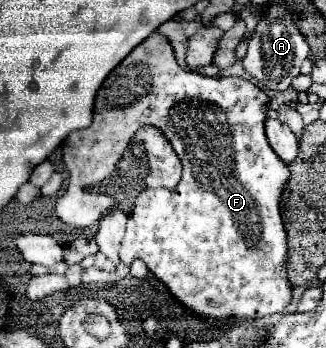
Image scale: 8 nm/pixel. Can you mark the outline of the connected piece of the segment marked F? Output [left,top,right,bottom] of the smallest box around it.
[63,32,293,320]

